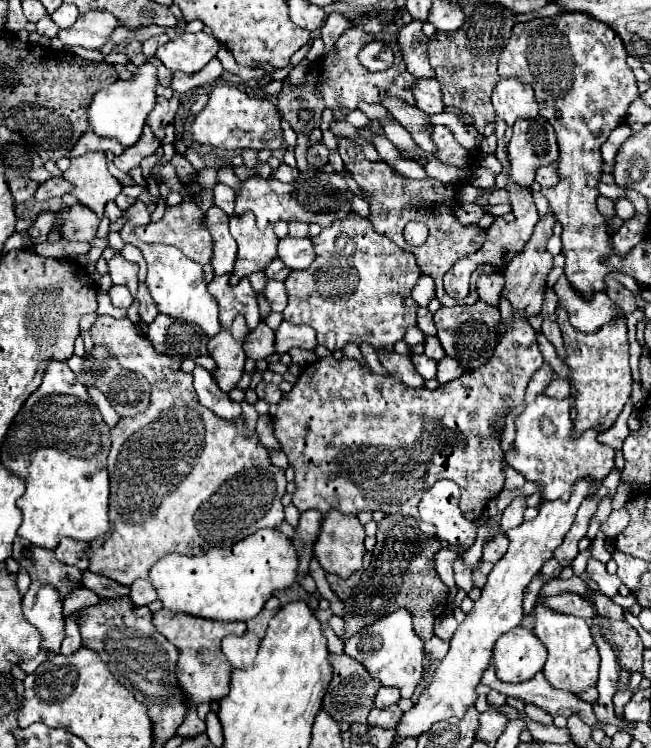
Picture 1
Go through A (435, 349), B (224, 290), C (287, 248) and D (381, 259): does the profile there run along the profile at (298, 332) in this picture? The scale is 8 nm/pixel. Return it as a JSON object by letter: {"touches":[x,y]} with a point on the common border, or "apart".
{"A":"apart","B":"apart","C":"apart","D":{"touches":[304,325]}}

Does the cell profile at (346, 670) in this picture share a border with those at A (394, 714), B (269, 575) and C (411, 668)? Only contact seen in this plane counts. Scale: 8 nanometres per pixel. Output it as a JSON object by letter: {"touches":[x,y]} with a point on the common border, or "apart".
{"A":{"touches":[368,714]},"B":"apart","C":{"touches":[364,668]}}

